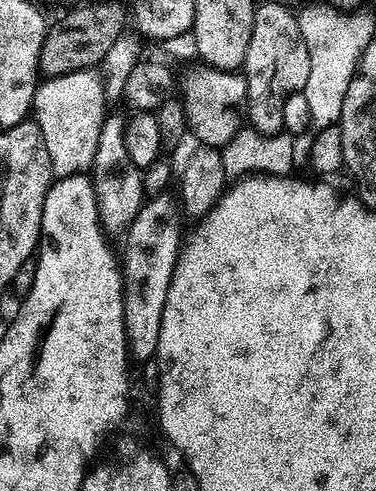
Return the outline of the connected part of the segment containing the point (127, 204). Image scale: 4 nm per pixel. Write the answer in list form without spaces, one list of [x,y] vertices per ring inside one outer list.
[[[114,113],[107,114],[100,129],[100,141],[96,145],[96,157],[92,168],[94,192],[98,198],[98,212],[102,218],[102,226],[107,232],[125,232],[136,213],[142,208],[144,192],[142,189],[143,168],[132,165],[132,157],[128,157],[128,145],[124,145],[127,120]]]

